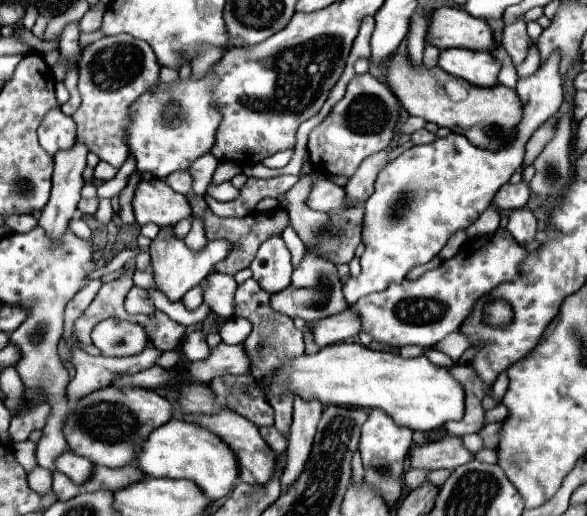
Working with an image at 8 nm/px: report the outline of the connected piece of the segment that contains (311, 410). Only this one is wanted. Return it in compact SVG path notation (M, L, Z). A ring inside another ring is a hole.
M295 400L293 404L293 424L291 424L289 446L287 446L287 464L281 474L283 490L287 490L287 486L297 480L297 476L303 470L303 464L307 462L315 428L321 418L321 410L323 408L319 400L313 400L311 404L307 404L307 400Z

